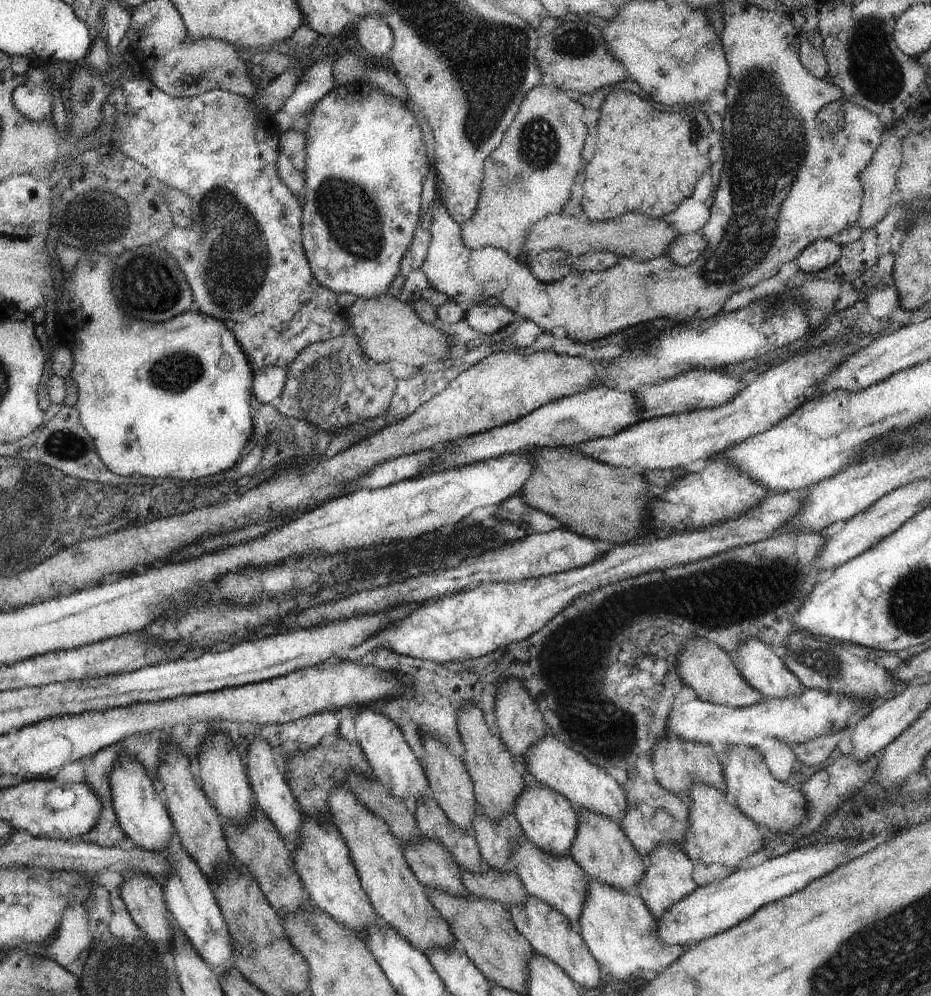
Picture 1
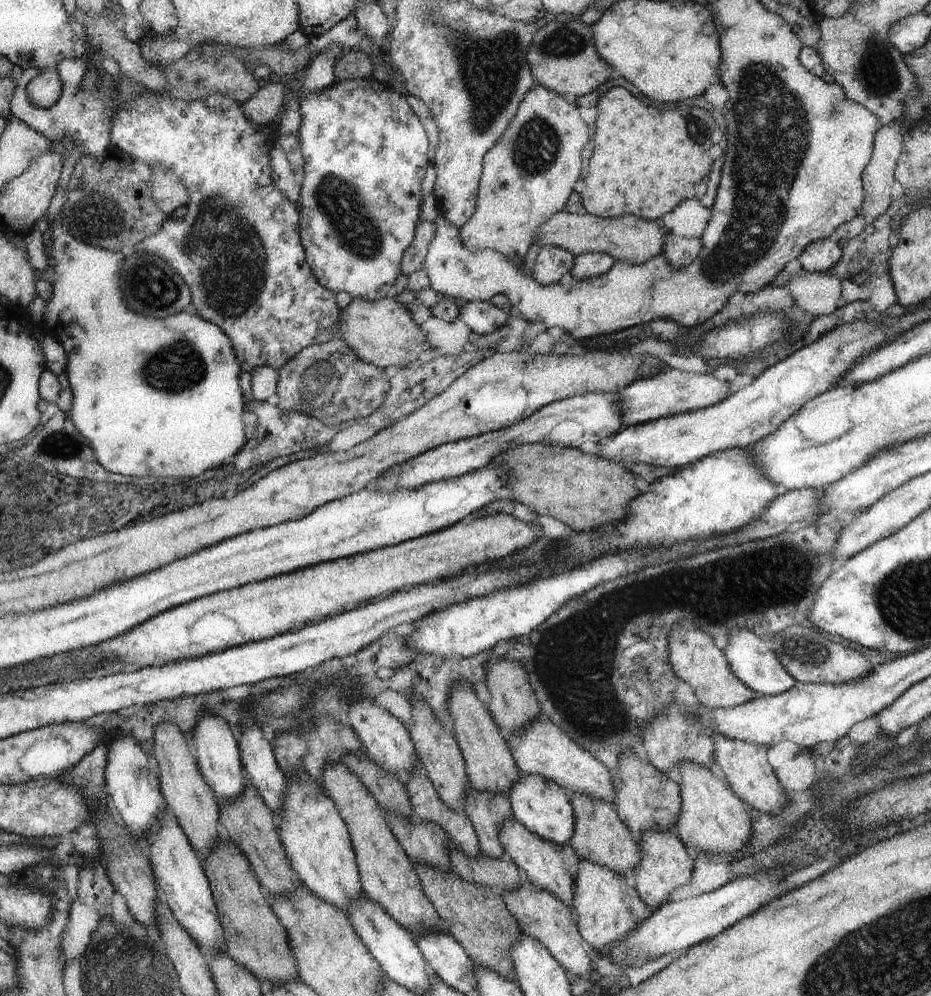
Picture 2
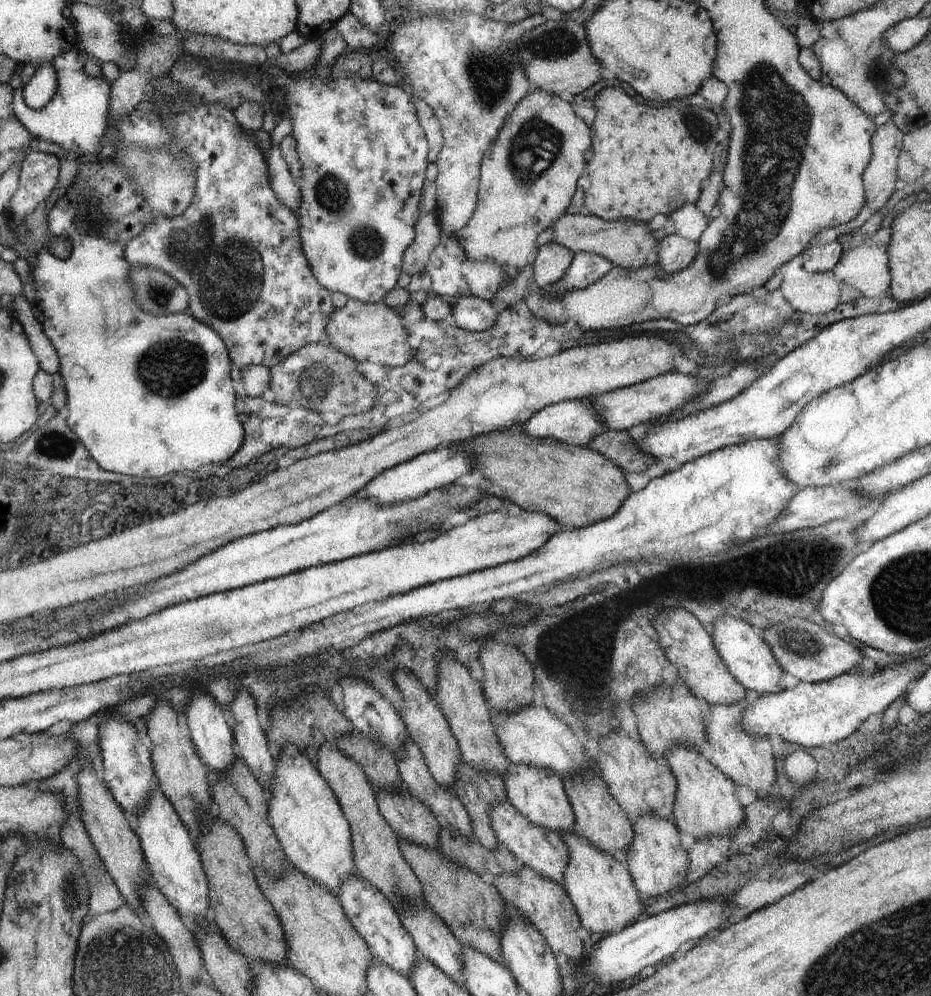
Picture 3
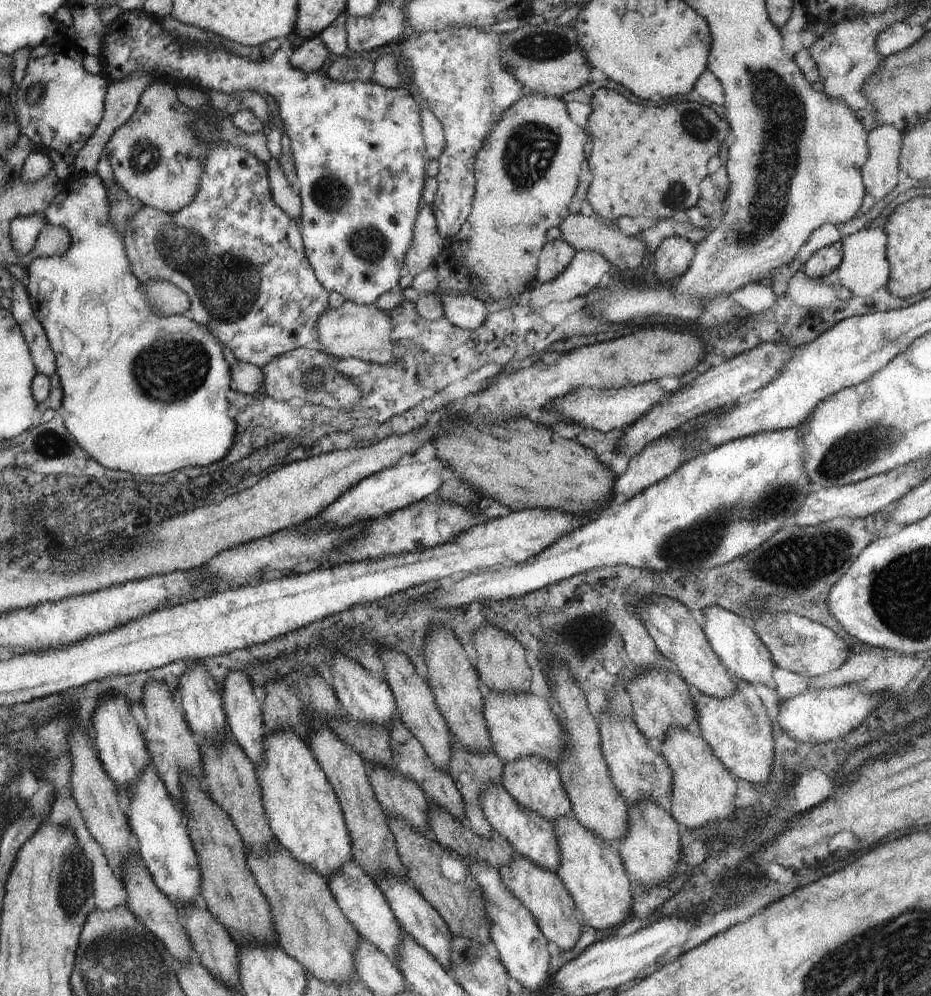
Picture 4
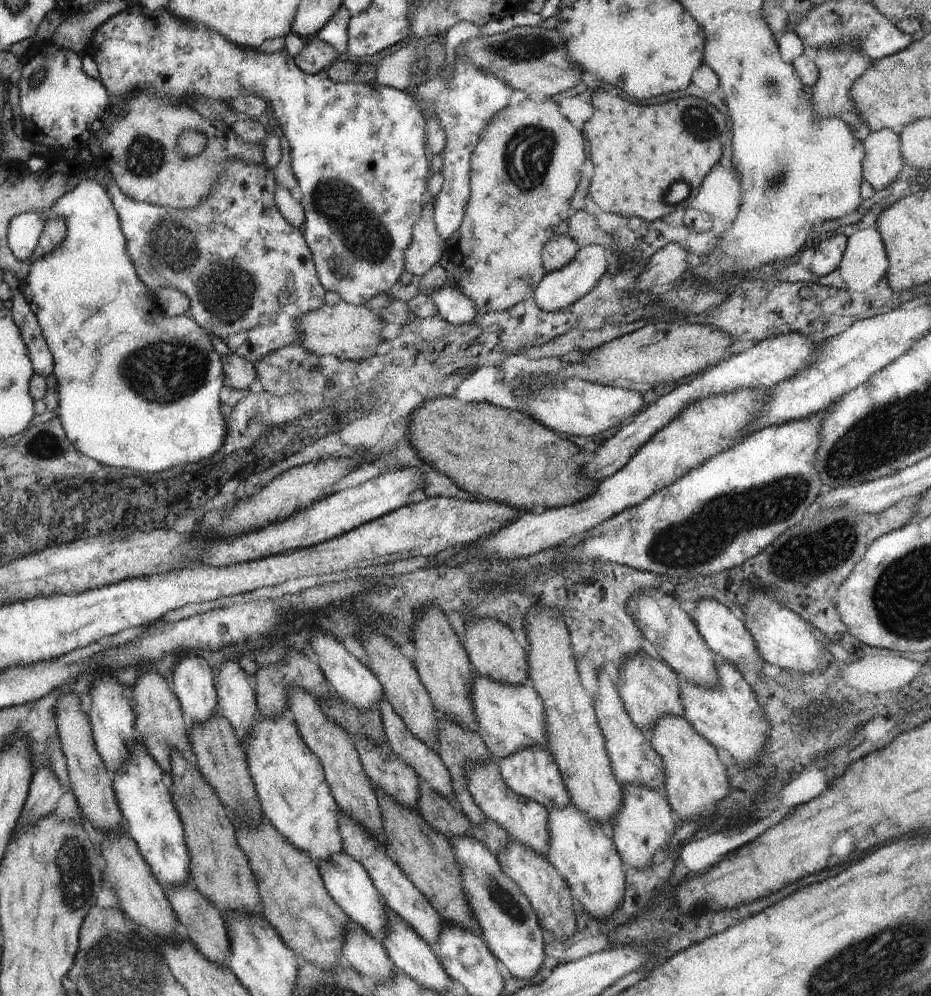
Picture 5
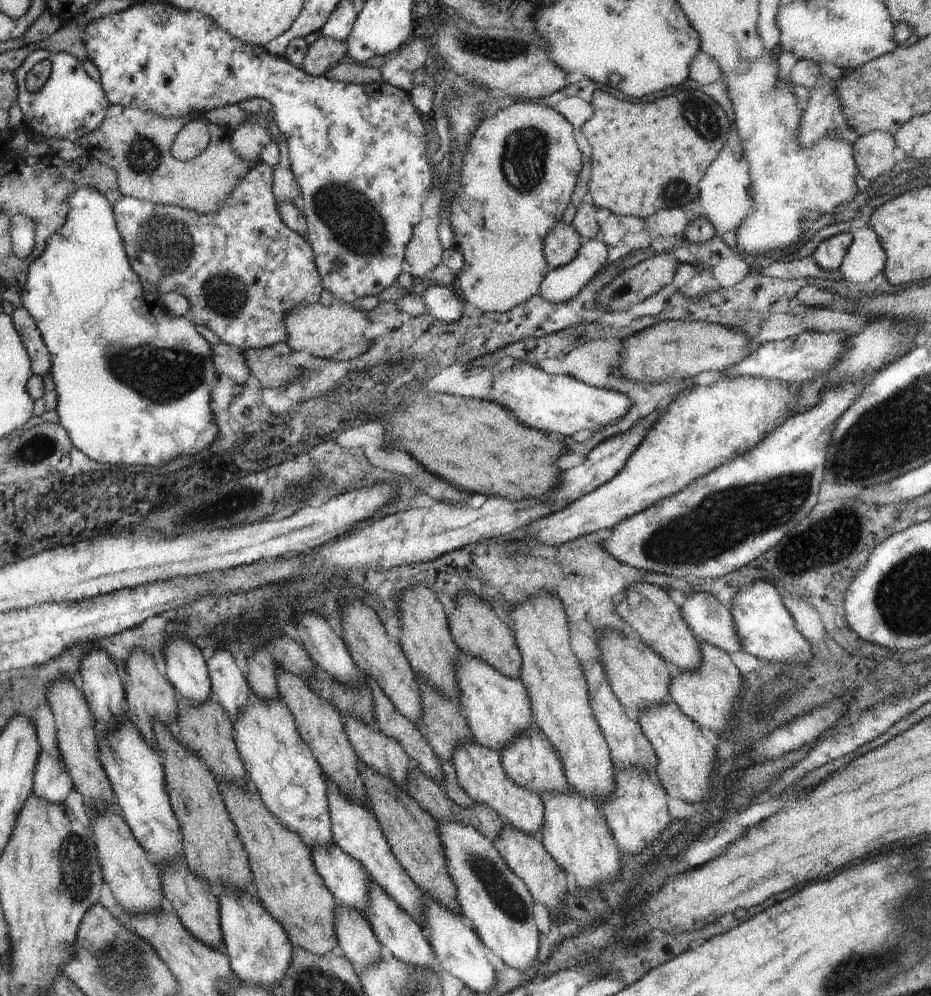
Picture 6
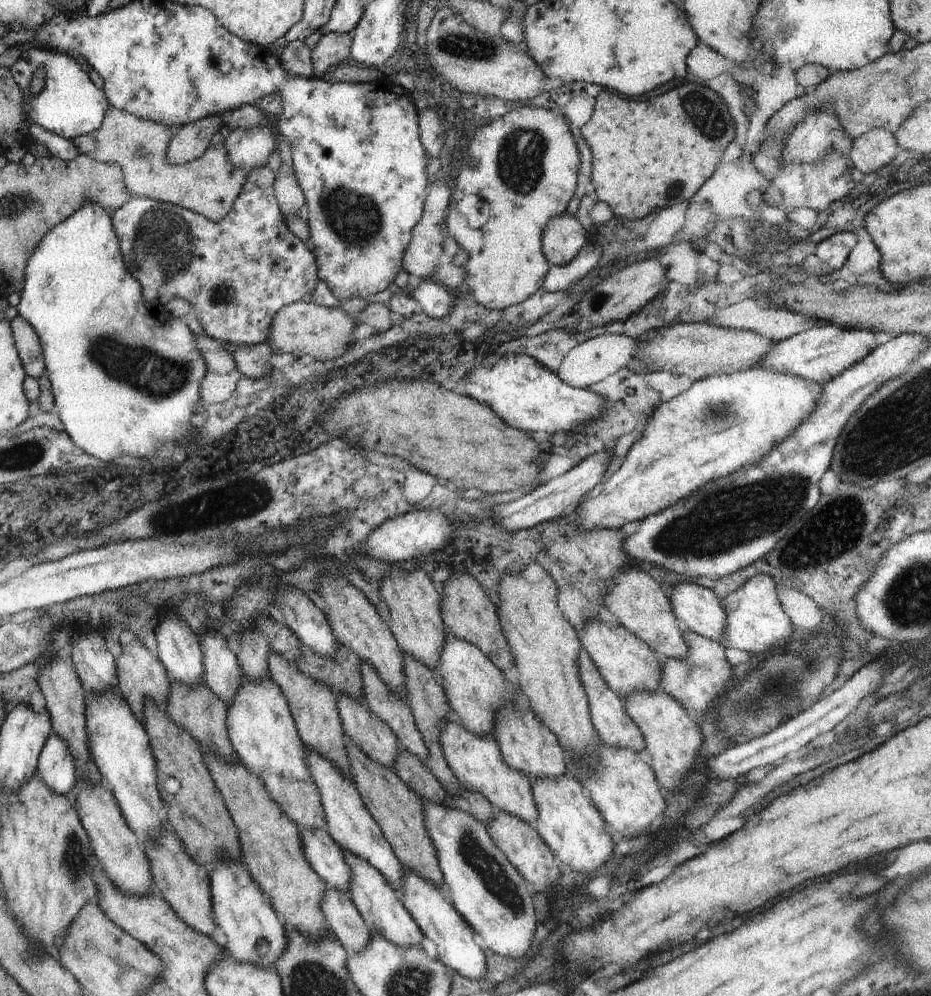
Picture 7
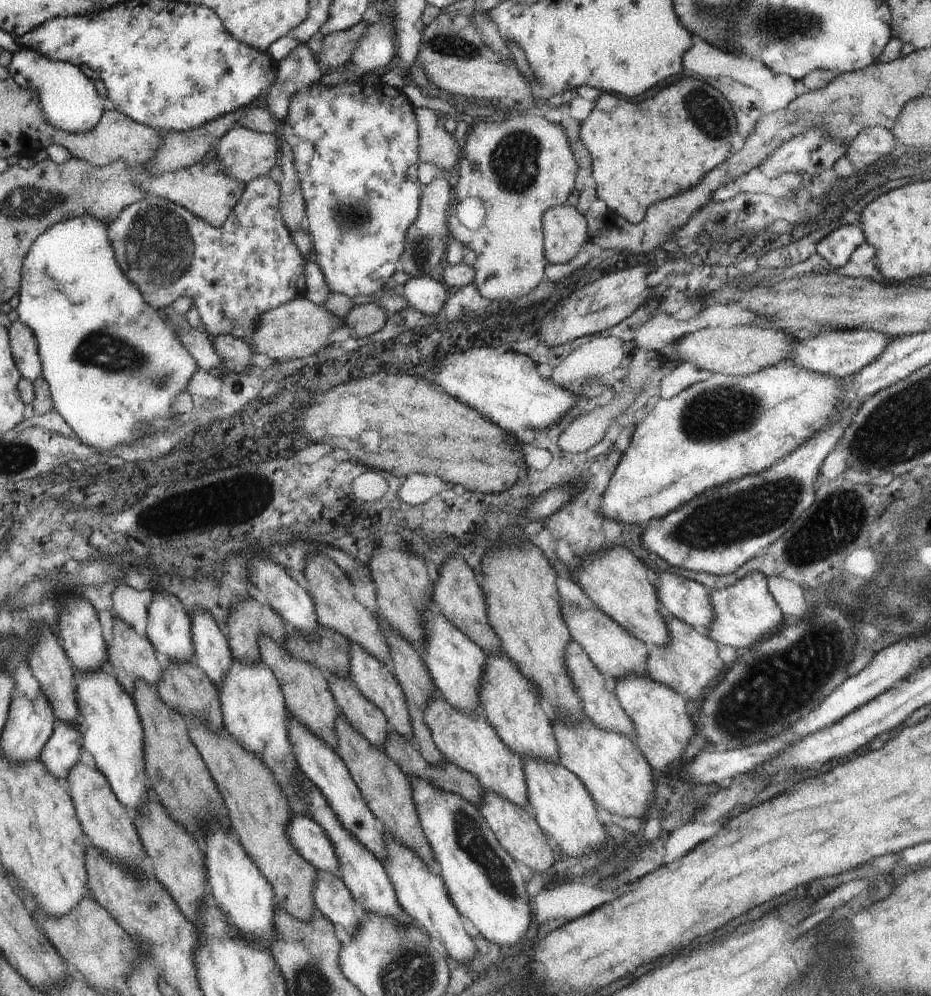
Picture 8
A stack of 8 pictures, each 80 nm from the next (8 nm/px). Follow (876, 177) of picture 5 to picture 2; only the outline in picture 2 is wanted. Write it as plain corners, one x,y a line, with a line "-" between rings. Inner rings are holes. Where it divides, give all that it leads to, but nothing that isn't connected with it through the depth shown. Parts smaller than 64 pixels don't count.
892,121
882,125
875,134
870,162
862,173
865,192
861,214
866,222
882,216
890,203
890,190
895,181
895,168
903,147
900,126

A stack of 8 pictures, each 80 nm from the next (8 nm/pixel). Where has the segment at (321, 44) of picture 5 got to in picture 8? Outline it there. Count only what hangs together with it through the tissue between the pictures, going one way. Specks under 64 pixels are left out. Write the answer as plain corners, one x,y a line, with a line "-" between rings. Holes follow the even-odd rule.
361,21
353,28
343,32
332,32
323,37
320,54
314,53
314,60
330,68
342,69
350,65
356,44
368,30
369,24

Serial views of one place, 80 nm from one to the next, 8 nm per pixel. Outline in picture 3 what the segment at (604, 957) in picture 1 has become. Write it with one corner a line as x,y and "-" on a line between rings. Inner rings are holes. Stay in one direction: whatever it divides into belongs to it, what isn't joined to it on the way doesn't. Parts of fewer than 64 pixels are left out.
574,830
564,831
561,839
569,852
569,859
564,871
564,889
576,907
585,935
595,932
611,934
644,918
647,912
638,897
639,890
635,887
626,865
620,858
614,858
595,847
591,840
584,839

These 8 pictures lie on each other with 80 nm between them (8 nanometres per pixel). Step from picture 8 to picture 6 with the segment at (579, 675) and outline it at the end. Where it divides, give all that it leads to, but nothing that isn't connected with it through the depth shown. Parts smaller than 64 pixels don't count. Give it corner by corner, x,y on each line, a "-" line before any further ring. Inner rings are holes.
594,661
586,665
583,672
589,688
590,706
603,737
609,746
609,753
614,766
656,766
657,756
650,741
644,736
640,725
626,715
625,708
620,704
618,697
614,694
600,662

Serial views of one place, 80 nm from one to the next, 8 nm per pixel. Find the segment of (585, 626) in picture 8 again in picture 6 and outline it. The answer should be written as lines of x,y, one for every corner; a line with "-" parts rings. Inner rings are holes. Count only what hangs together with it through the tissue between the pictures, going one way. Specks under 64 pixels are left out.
604,629
597,638
599,662
610,686
626,710
640,710
648,705
669,703
670,670
665,660
648,645
637,642
614,629

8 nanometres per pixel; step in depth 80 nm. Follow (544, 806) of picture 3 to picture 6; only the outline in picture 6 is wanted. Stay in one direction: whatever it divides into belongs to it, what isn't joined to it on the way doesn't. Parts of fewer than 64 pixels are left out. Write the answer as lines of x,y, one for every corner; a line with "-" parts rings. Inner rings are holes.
537,725
526,729
508,741
500,752
504,772
519,787
524,787
540,794
541,792
566,792
569,787
563,762
554,745

